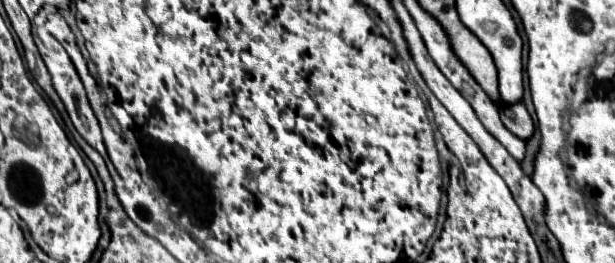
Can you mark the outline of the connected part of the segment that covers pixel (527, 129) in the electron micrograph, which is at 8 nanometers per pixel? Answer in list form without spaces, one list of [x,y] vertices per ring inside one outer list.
[[[519,101],[519,105],[503,105],[499,107],[501,111],[501,119],[503,119],[503,125],[515,133],[517,137],[521,137],[523,141],[527,141],[531,135],[533,135],[533,121],[525,109],[525,105]]]

